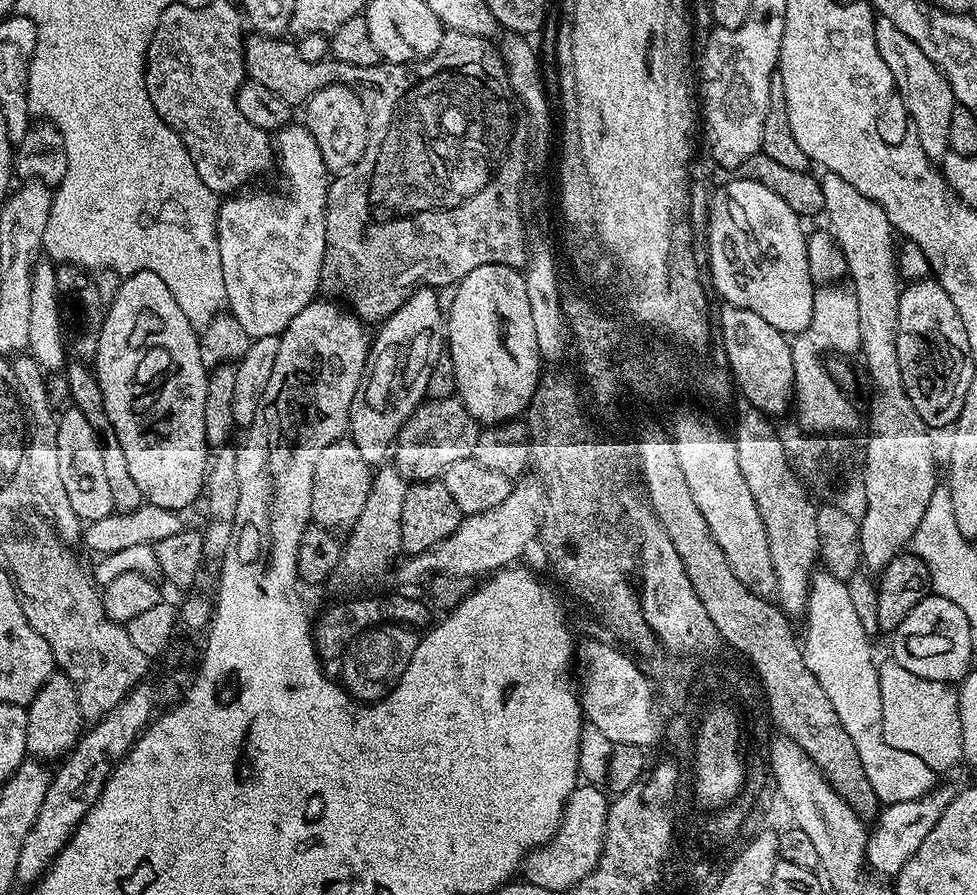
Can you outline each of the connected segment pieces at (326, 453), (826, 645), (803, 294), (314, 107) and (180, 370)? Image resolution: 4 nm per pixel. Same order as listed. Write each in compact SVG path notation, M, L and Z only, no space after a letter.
M350 438L335 440L322 450L318 466L314 466L314 486L312 487L312 520L317 525L331 530L351 529L356 523L366 498L370 498L373 469L362 458L358 446Z
M828 570L817 571L811 577L811 588L808 591L808 605L806 619L808 629L802 632L802 647L804 649L804 661L810 666L810 674L818 678L818 686L826 690L826 698L834 706L834 714L838 714L838 722L850 734L850 740L854 742L854 748L858 750L858 756L862 758L862 768L866 770L866 776L876 794L877 801L887 806L894 802L910 802L926 795L937 787L937 769L930 767L918 754L906 754L906 750L894 750L886 742L882 734L882 694L880 693L880 674L877 661L872 661L873 641L863 630L858 613L850 600L848 586L845 581L831 575Z
M739 178L713 191L708 210L708 249L712 267L712 288L720 291L721 301L733 304L766 318L770 326L779 332L795 334L804 332L812 321L814 298L817 289L812 288L814 277L808 261L808 236L801 217L796 215L774 190L762 186L762 182Z
M331 84L315 92L302 111L302 123L310 130L314 142L318 142L322 162L326 162L329 173L339 174L354 167L368 145L368 119L358 94L345 84Z
M136 272L133 276L121 279L118 298L114 298L112 304L107 305L104 314L102 334L98 338L98 354L94 361L94 371L98 382L102 386L102 398L106 406L106 414L114 426L114 434L118 434L118 442L122 442L122 450L126 454L126 462L130 465L130 474L134 477L138 490L142 490L145 501L154 506L185 510L196 499L201 499L206 488L206 473L210 467L210 445L206 438L206 386L208 385L209 369L205 368L200 353L200 337L197 329L190 326L186 314L174 302L174 294L170 294L170 286L158 278L153 272Z

